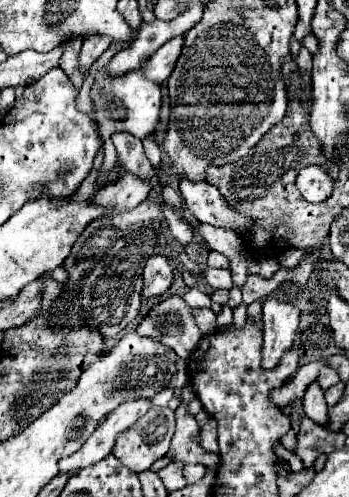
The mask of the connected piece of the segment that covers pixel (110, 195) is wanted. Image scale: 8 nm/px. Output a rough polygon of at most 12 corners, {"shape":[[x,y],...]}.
{"shape":[[126,172],[98,190],[110,214],[136,208],[152,192],[150,178]]}

